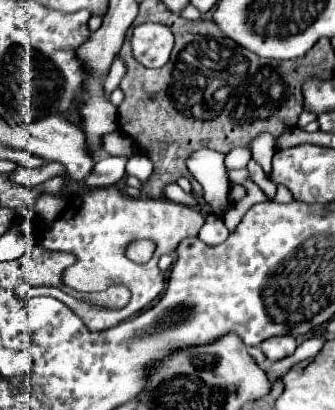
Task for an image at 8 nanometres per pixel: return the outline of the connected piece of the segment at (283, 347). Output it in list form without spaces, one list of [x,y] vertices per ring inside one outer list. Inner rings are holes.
[[[275,337],[275,339],[267,339],[265,343],[261,343],[261,351],[265,353],[269,361],[279,361],[279,359],[293,355],[295,347],[297,343],[293,337]]]

